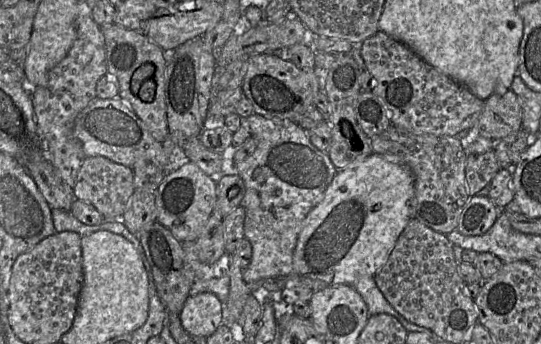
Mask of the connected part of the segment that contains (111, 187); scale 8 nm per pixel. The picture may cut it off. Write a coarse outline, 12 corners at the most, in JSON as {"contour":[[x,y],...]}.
{"contour":[[85,158],[73,187],[105,220],[121,219],[133,170]]}

